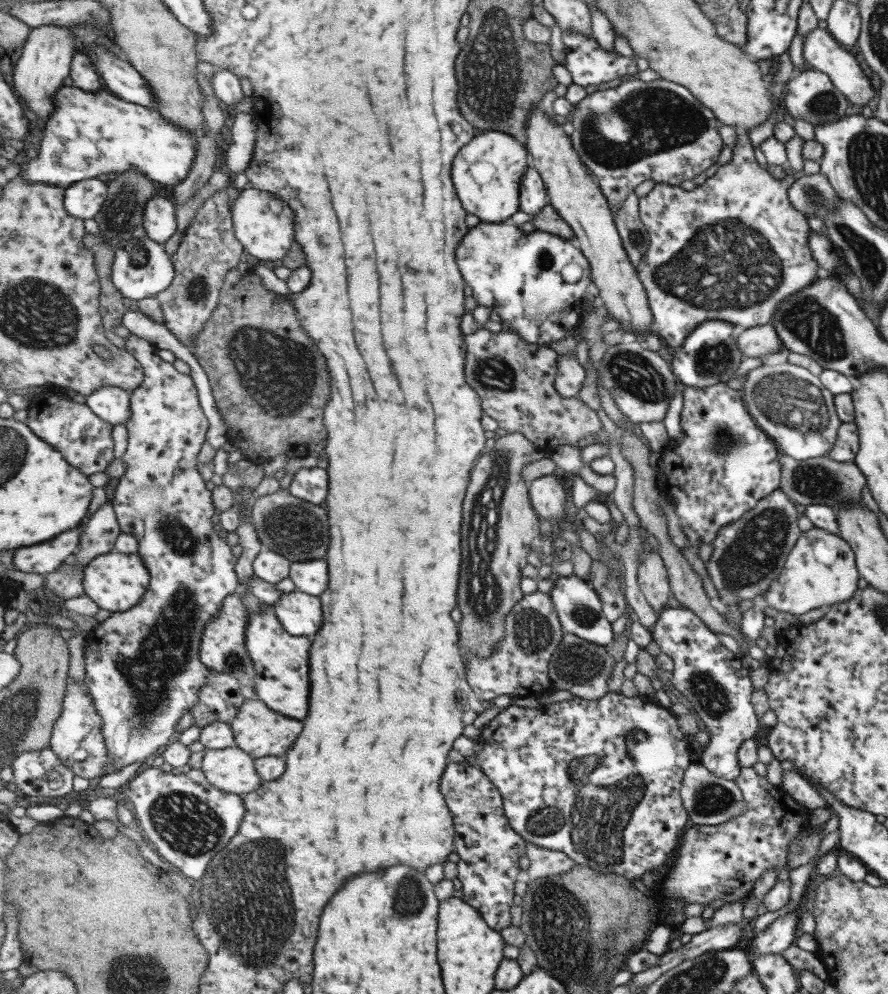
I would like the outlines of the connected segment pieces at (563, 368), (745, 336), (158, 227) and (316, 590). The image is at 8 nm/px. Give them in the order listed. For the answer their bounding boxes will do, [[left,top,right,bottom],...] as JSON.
[[555,355,587,397],[735,323,780,358],[144,196,177,244],[290,558,330,597]]

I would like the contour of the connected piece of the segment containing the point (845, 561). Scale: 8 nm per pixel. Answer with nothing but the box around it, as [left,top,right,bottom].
[765,528,858,616]

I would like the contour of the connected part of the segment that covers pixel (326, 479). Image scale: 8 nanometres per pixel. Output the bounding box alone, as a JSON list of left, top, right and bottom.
[289,468,330,504]

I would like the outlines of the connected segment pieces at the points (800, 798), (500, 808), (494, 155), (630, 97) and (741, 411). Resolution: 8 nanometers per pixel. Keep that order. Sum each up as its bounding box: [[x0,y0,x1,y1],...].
[[780,770,828,809],[441,759,528,932],[453,131,529,222],[570,79,724,207],[656,383,781,546]]

